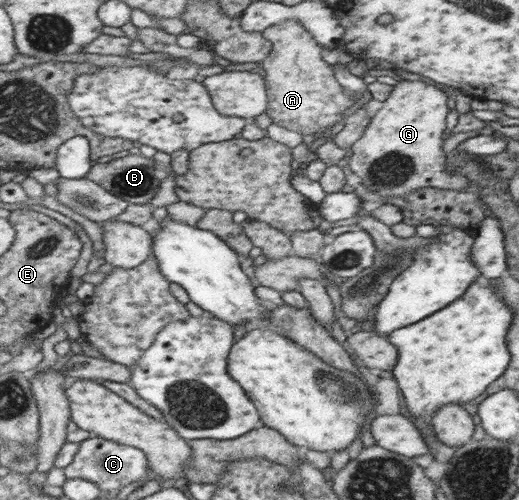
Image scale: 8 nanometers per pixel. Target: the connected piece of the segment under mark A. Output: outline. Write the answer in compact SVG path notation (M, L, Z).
M285 20L281 24L271 24L261 31L263 37L272 45L266 60L261 62L263 78L266 78L267 90L270 91L270 108L267 109L267 116L273 124L283 126L287 130L295 130L301 134L322 133L323 128L329 128L333 124L345 119L345 110L354 102L353 95L346 92L346 89L333 78L331 68L327 62L321 60L319 46L313 42L313 36L297 20Z

